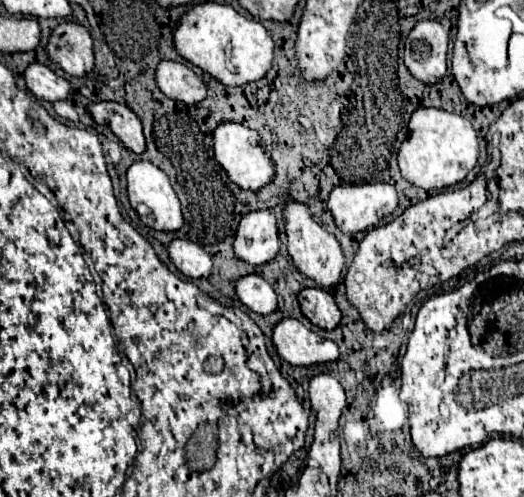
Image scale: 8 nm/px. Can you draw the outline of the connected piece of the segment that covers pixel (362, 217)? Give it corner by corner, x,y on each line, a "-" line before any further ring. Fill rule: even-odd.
348,184
336,186
328,196
328,210
332,212
334,224
342,232
362,232
378,226
384,216
392,214
398,206
398,194
390,184

